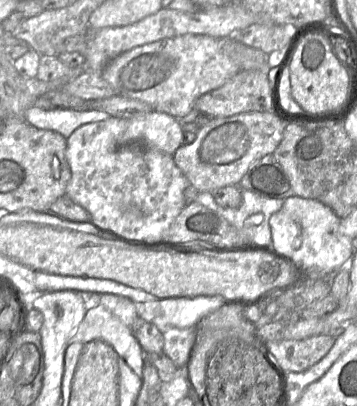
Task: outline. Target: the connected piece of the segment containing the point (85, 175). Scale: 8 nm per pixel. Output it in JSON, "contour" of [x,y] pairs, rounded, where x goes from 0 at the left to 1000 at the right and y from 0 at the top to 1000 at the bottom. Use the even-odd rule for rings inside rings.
{"contour":[[[311,286],[227,308],[188,340],[185,392],[199,441],[182,480],[246,520],[255,547],[277,564],[370,591],[457,589],[459,574],[521,507],[515,468],[532,456],[487,399],[485,382],[395,360],[336,360],[333,337],[359,308],[356,288]]]}

